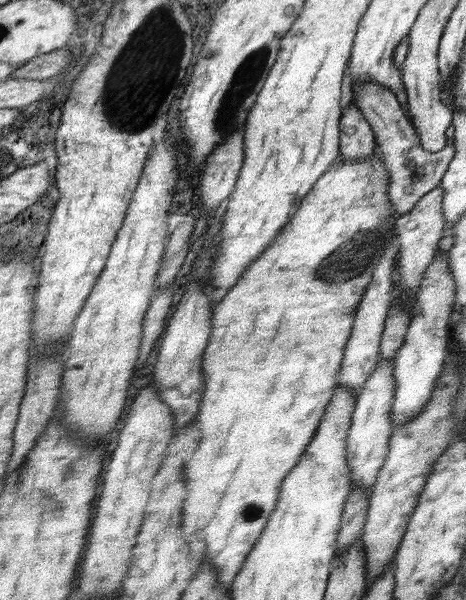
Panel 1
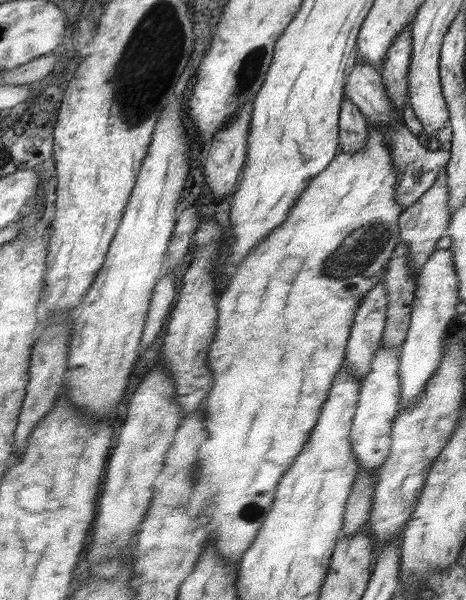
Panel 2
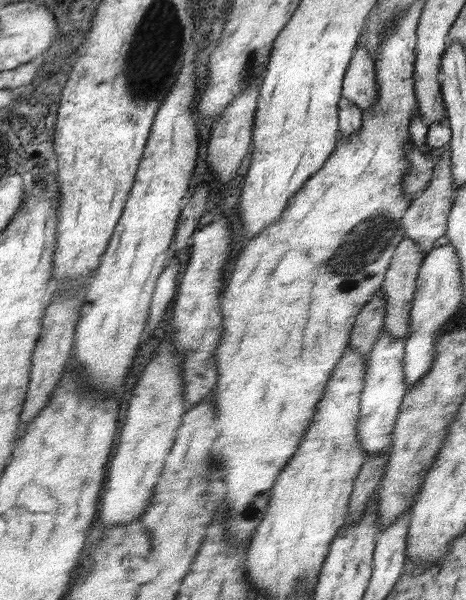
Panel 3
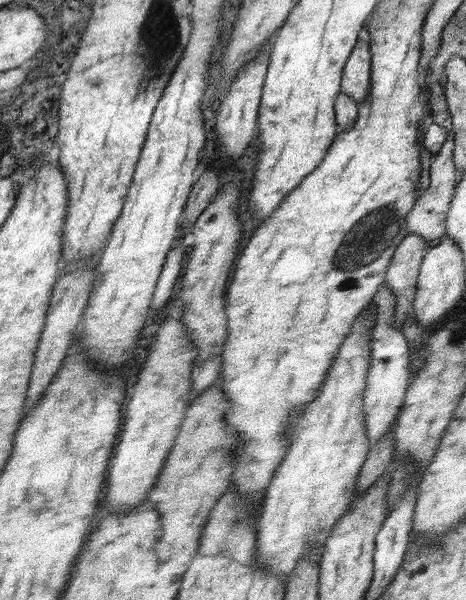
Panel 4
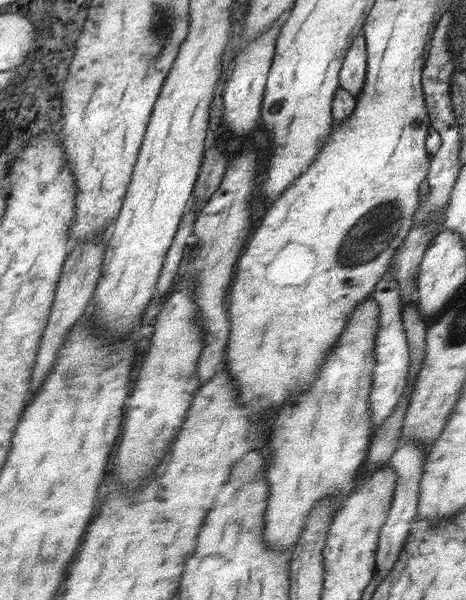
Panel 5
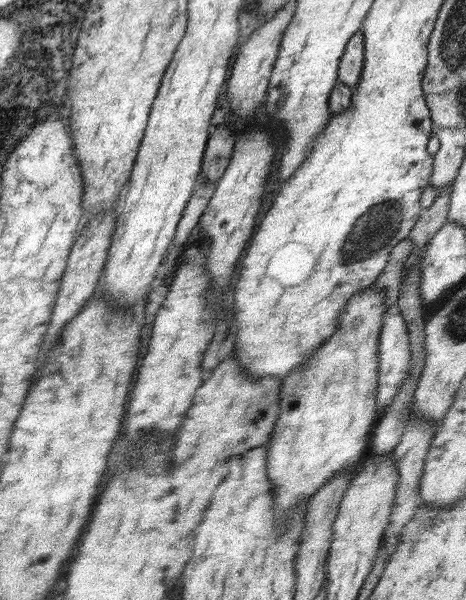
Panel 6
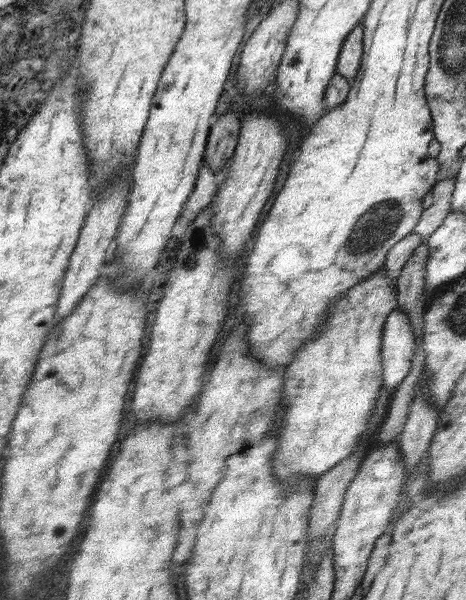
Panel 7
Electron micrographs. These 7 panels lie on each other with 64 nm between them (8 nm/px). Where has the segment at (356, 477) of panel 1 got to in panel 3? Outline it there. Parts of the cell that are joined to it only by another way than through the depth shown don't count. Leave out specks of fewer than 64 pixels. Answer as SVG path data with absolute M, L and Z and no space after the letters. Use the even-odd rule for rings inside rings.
M382 327L377 342L367 356L365 388L361 394L361 418L359 418L359 445L365 450L367 458L388 452L392 444L393 428L397 414L404 404L407 393L405 370L405 339L395 337Z

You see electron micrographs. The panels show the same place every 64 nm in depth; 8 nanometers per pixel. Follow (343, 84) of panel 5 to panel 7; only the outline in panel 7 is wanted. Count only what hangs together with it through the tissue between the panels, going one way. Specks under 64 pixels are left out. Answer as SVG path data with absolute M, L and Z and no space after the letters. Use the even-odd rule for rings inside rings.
M362 24L353 28L353 32L345 38L342 45L341 56L338 58L337 71L342 77L354 80L358 70L361 69L362 58L364 56L364 26Z

